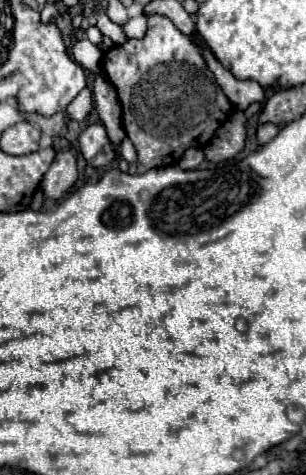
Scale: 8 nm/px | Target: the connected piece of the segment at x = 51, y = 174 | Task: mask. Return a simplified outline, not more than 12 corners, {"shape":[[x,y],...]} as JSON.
{"shape":[[58,152],[40,182],[46,200],[60,200],[78,170],[72,152]]}

